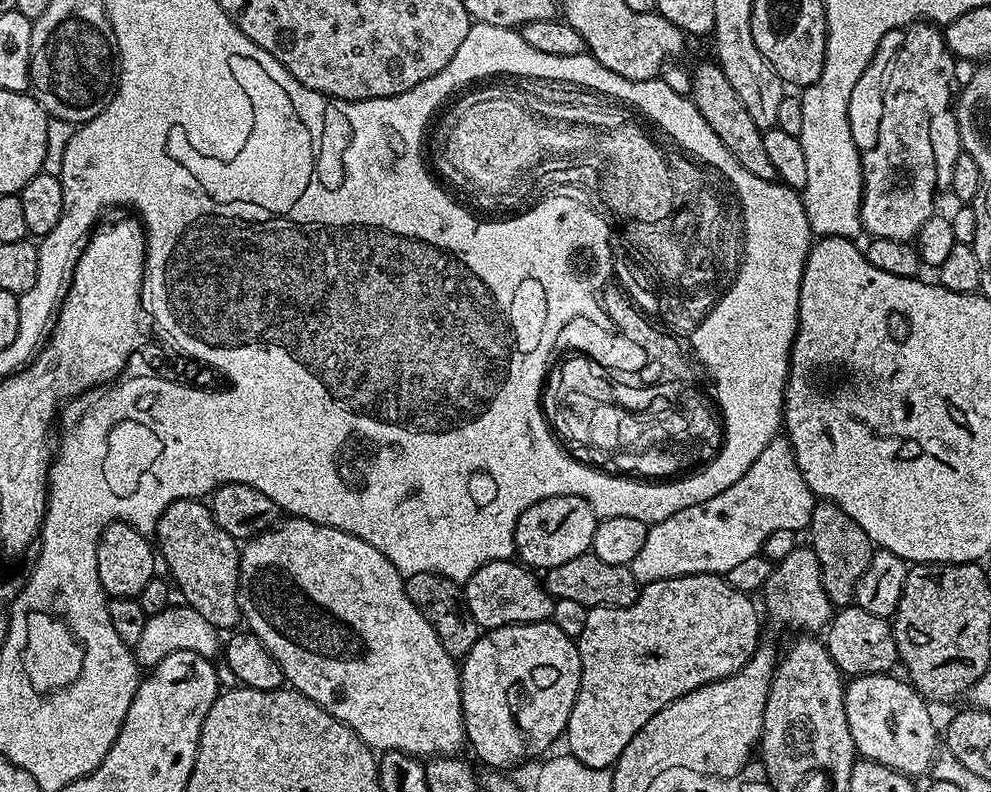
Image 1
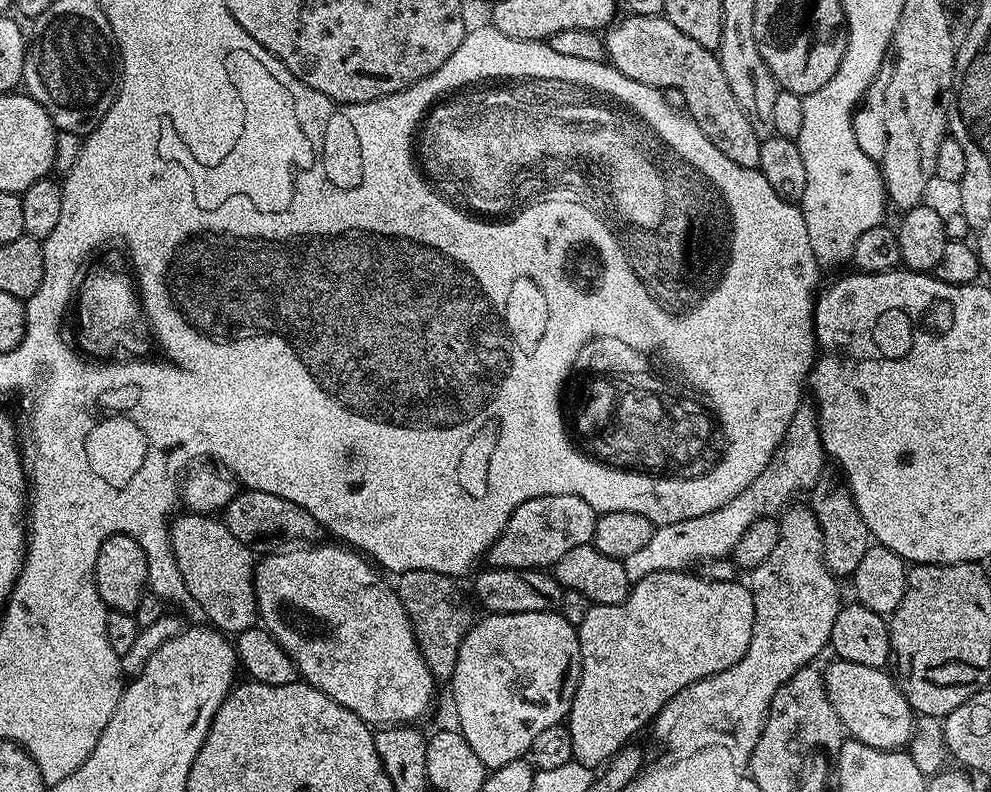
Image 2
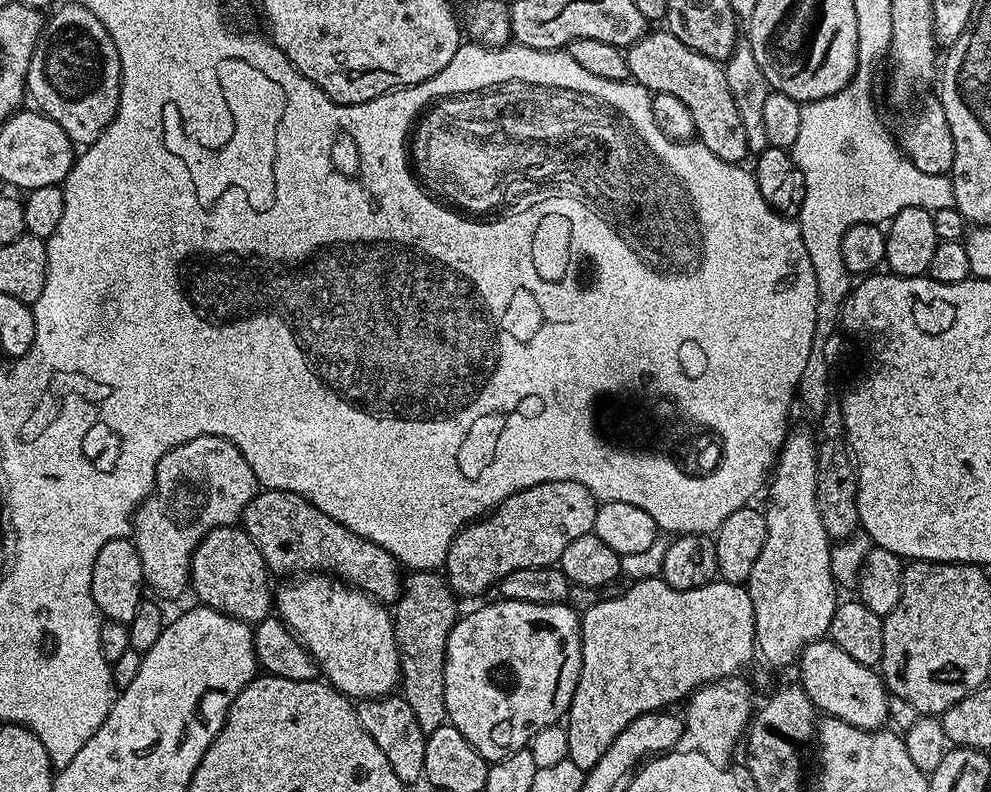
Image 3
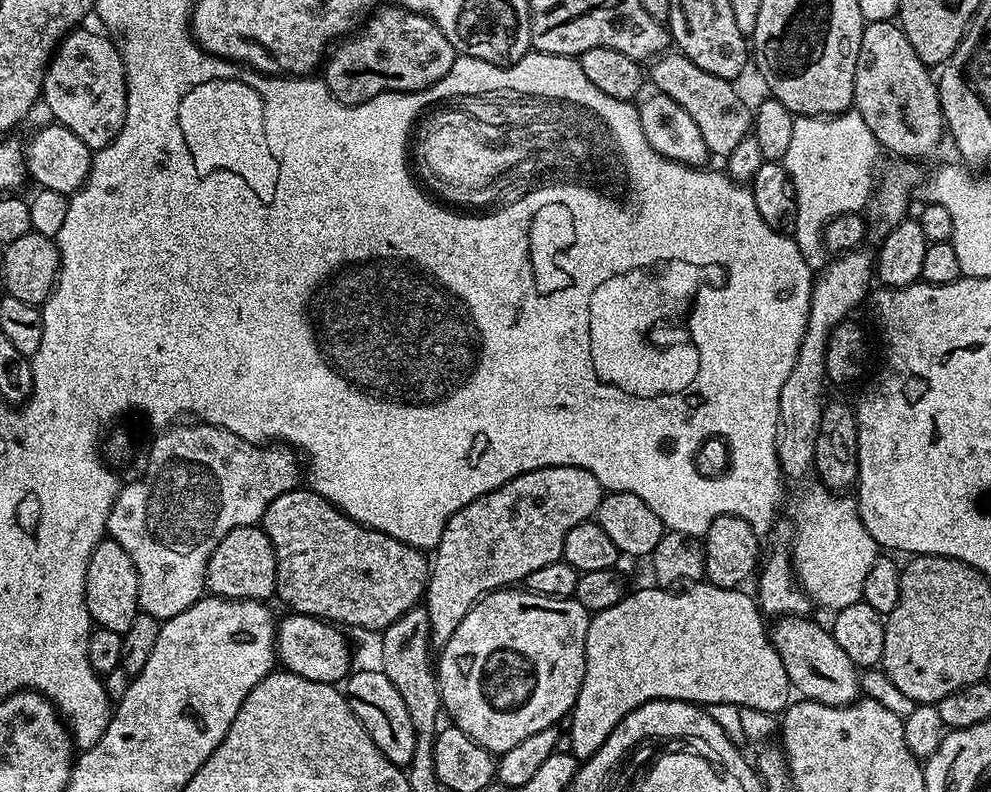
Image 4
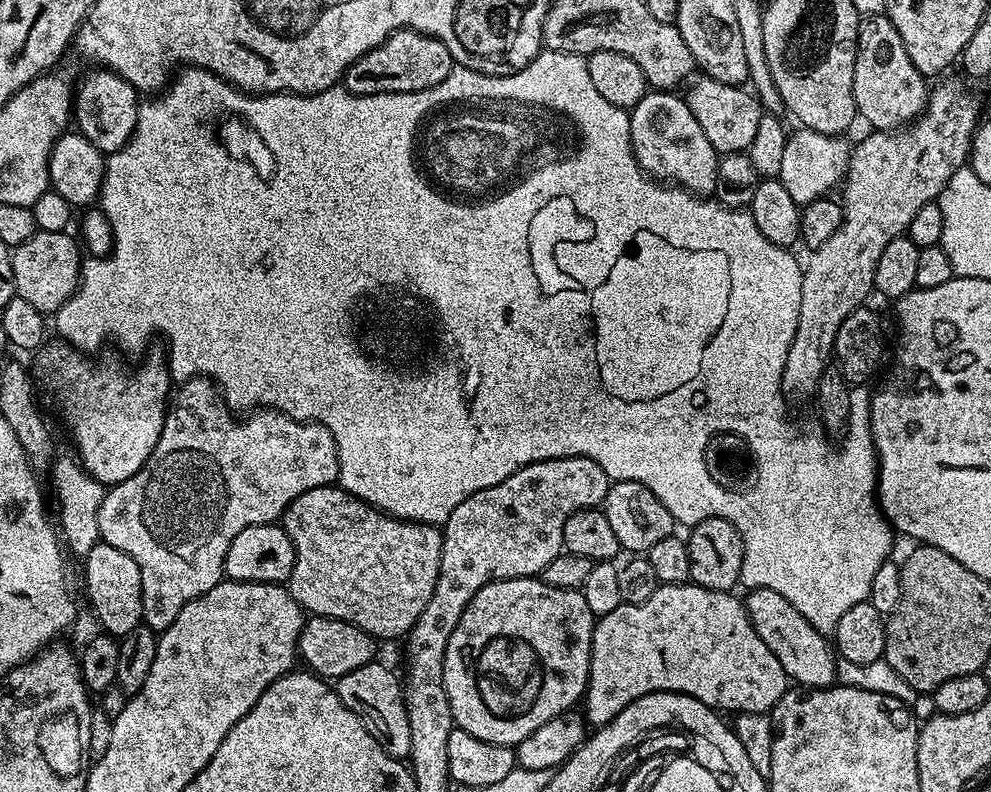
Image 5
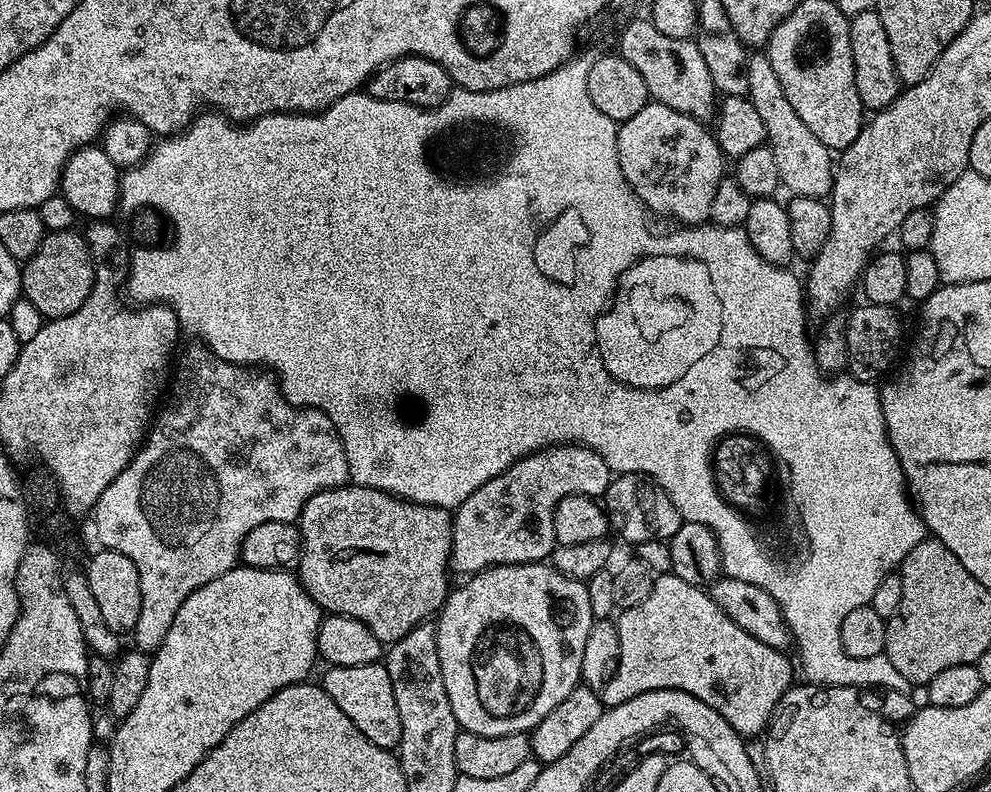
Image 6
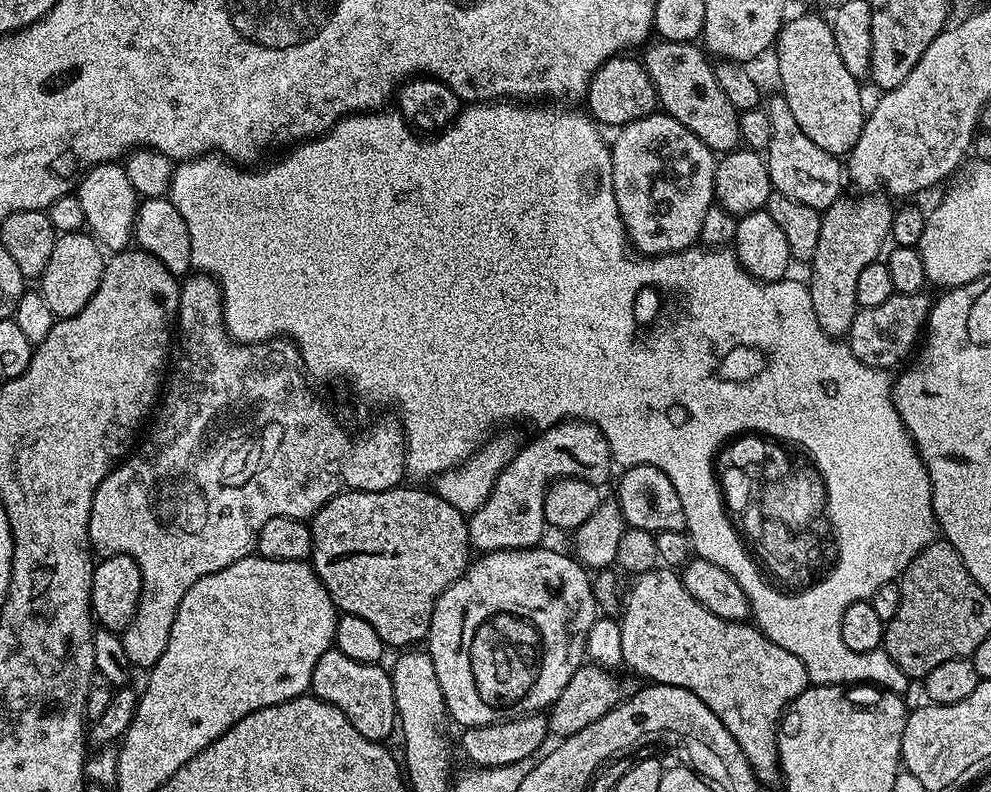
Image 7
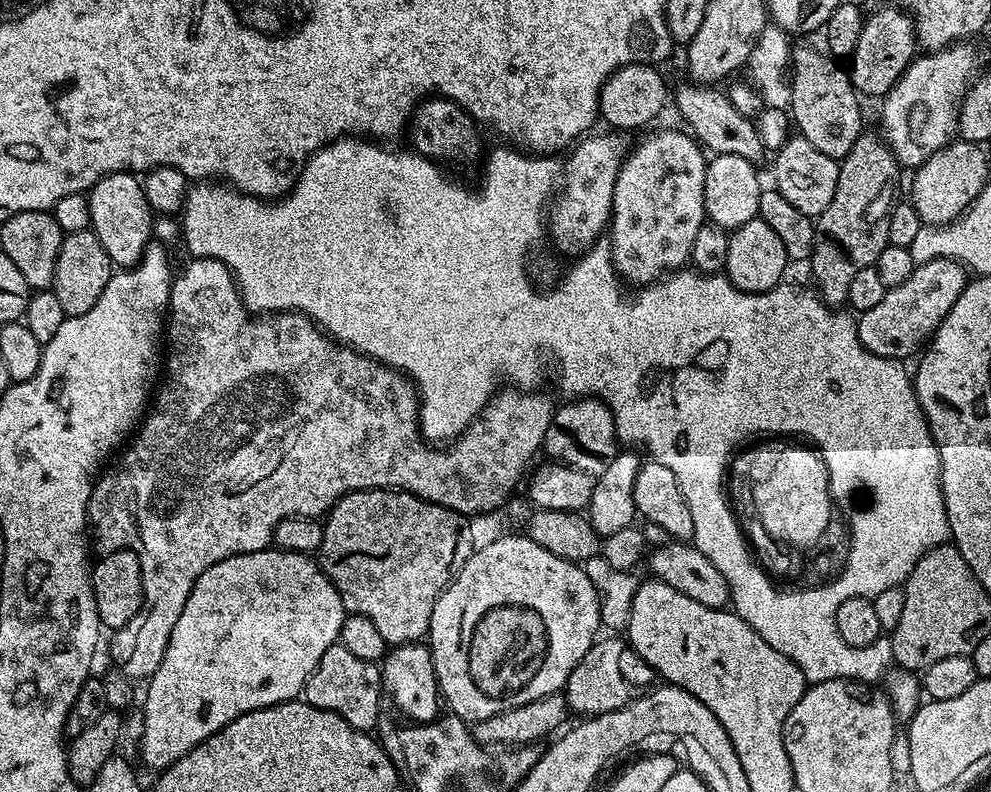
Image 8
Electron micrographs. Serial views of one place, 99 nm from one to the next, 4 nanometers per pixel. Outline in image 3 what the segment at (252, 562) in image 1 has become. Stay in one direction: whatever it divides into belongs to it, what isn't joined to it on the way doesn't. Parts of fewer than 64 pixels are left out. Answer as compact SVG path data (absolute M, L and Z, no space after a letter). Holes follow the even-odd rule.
M304 574L289 579L274 592L274 608L285 626L292 631L316 659L323 679L353 701L387 698L400 683L400 651L396 645L394 616L385 605L360 589L338 582L331 574Z

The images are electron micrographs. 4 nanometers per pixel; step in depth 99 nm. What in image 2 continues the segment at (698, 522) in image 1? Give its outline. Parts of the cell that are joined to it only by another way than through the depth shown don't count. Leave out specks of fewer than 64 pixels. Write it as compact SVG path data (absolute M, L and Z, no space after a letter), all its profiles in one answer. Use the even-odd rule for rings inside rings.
M802 402L794 418L790 418L790 426L786 426L782 442L774 450L770 462L766 462L766 470L762 470L762 474L758 474L758 478L742 490L742 494L730 498L726 506L710 510L710 514L698 514L698 518L659 525L650 542L623 561L626 574L635 582L646 578L646 574L687 569L692 566L688 564L695 560L707 562L731 557L748 527L759 520L779 517L795 501L792 499L799 492L807 493L816 485L825 468L826 453L820 437L820 419L811 403Z

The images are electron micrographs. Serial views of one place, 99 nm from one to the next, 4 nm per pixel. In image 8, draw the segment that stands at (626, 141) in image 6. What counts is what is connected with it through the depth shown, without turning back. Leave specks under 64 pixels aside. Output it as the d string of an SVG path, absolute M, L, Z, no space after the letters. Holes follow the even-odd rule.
M681 130L681 132L651 132L647 133L649 136L645 140L637 142L636 149L633 152L631 149L625 155L624 165L618 170L618 178L614 182L614 198L612 199L612 218L610 221L610 233L612 232L612 240L610 239L612 265L615 266L621 281L627 282L629 285L631 285L630 283L636 284L635 286L654 284L665 274L671 274L683 269L692 259L694 238L698 235L698 230L706 222L704 214L704 169L706 167L706 156L702 151L701 145L684 130Z

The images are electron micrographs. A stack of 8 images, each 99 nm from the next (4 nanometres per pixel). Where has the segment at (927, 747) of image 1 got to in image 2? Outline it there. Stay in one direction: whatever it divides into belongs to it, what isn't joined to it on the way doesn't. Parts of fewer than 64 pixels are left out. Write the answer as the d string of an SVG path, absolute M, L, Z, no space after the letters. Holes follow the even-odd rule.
M839 658L833 661L829 668L823 669L824 685L845 733L866 746L903 749L912 738L914 713L895 679L884 668L858 666L858 662L846 662Z

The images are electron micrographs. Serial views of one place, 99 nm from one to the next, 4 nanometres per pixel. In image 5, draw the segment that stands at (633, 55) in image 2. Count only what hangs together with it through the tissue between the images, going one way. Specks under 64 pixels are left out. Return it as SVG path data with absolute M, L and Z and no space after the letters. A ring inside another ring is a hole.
M703 74L697 75L691 84L692 89L686 93L686 101L698 126L702 126L702 134L706 134L710 146L714 146L717 154L747 153L748 147L754 142L762 115L760 102L755 95L747 87L718 82Z

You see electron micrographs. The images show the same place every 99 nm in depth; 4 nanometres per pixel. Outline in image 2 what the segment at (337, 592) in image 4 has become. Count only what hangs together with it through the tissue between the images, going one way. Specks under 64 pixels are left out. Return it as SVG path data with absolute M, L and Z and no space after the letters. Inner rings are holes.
M262 490L237 491L236 497L223 509L222 519L228 525L230 534L238 538L238 542L249 546L265 544L268 550L277 546L296 546L301 542L312 542L322 532L318 521L309 512L302 510L302 506L294 506L294 502L286 502L286 498L278 494L266 494Z

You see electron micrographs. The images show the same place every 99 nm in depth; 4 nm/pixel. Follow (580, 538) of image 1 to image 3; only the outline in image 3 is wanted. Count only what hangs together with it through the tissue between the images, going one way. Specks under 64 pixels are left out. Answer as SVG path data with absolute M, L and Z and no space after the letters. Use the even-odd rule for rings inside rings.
M542 482L538 486L530 486L526 490L510 494L510 498L506 498L491 512L465 524L464 529L453 538L442 565L449 586L457 597L476 596L487 588L495 589L500 580L506 578L506 574L514 574L514 570L559 565L562 550L566 550L566 546L574 542L574 538L582 538L592 531L597 507L596 497L578 482Z

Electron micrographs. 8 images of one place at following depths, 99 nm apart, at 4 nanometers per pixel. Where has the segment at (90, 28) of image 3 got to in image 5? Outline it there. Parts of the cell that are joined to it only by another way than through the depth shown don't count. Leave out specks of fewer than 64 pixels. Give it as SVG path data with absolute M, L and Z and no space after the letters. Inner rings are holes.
M96 66L84 76L80 88L74 92L74 128L85 136L100 152L111 154L122 150L136 133L138 110L141 101L136 87L117 72L110 72L103 66Z

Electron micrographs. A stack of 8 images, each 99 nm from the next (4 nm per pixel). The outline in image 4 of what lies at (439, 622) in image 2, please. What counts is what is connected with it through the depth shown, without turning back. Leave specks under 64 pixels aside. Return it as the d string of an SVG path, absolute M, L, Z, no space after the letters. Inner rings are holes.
M417 606L406 610L389 628L383 629L380 640L379 671L394 682L394 690L402 694L406 710L410 713L410 722L416 731L416 750L421 757L431 757L432 741L441 727L442 705L440 703L440 682L437 669L434 667L434 649L432 647L432 627L428 609Z

